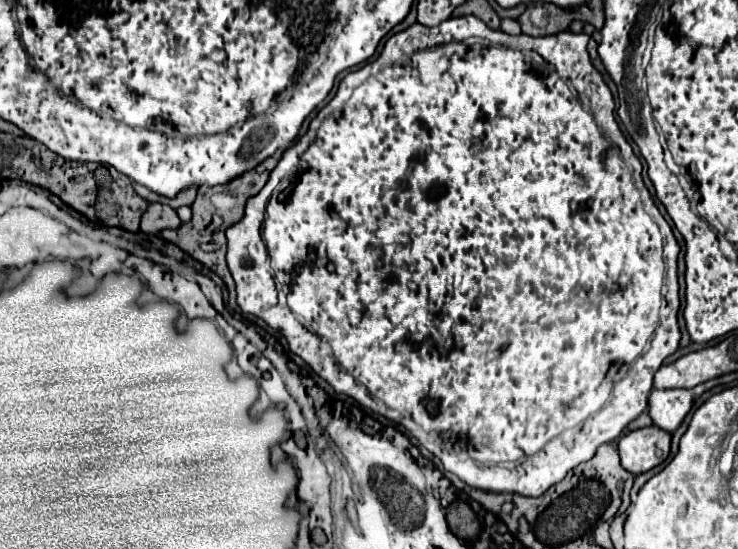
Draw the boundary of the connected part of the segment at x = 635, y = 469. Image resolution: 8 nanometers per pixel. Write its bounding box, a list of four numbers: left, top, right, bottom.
[618,426,670,474]

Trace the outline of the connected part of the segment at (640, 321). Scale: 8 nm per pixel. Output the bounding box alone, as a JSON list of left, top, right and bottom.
[226,16,680,496]

